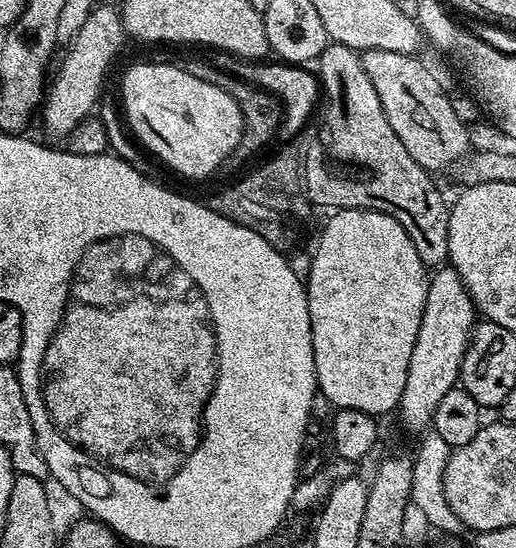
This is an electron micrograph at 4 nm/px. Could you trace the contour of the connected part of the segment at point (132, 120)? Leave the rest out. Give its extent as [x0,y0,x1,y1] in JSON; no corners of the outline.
[122,64,244,176]

